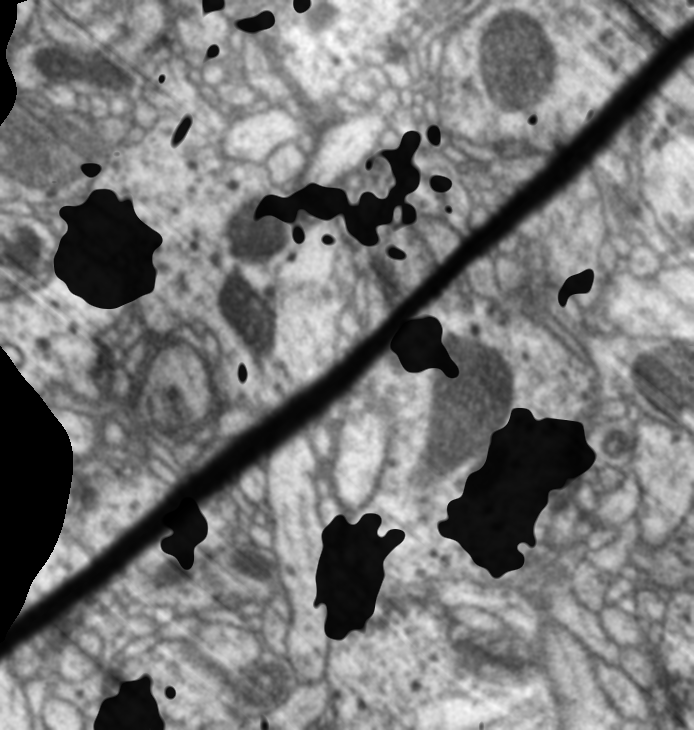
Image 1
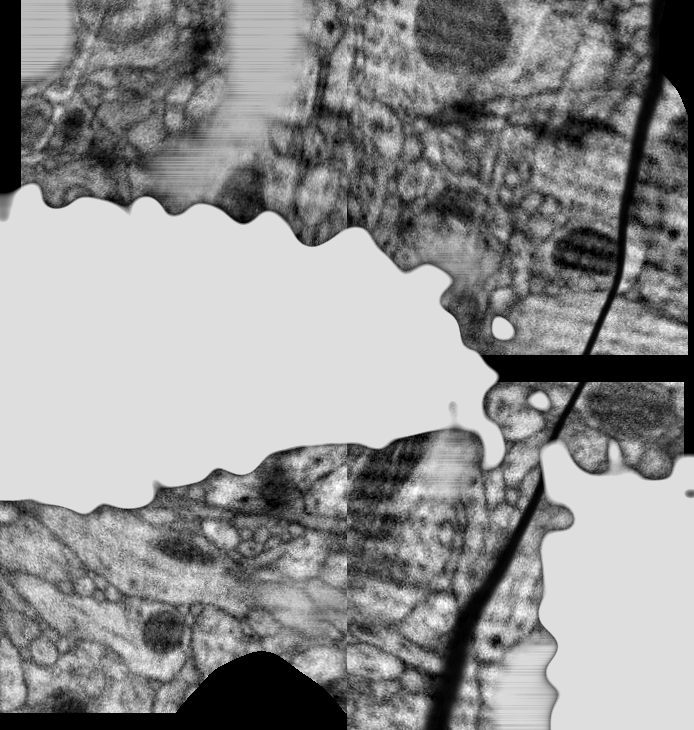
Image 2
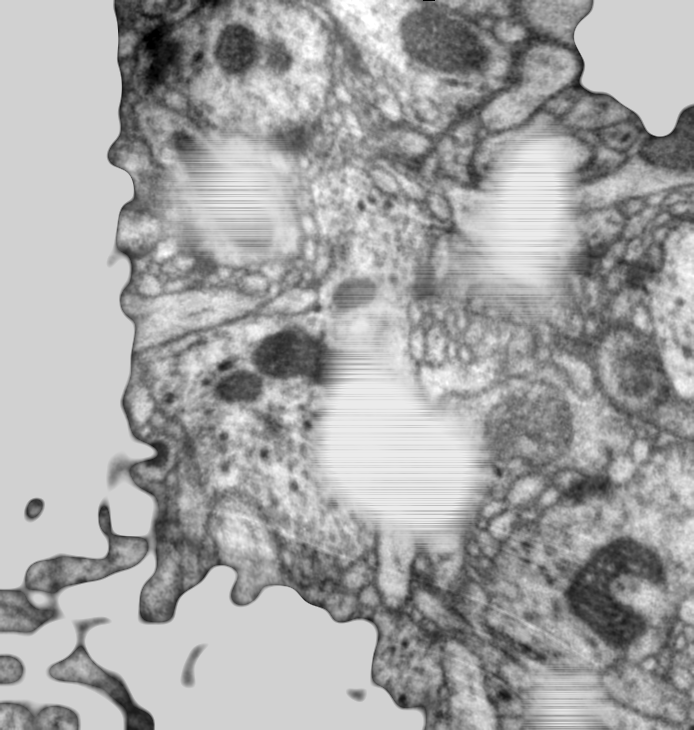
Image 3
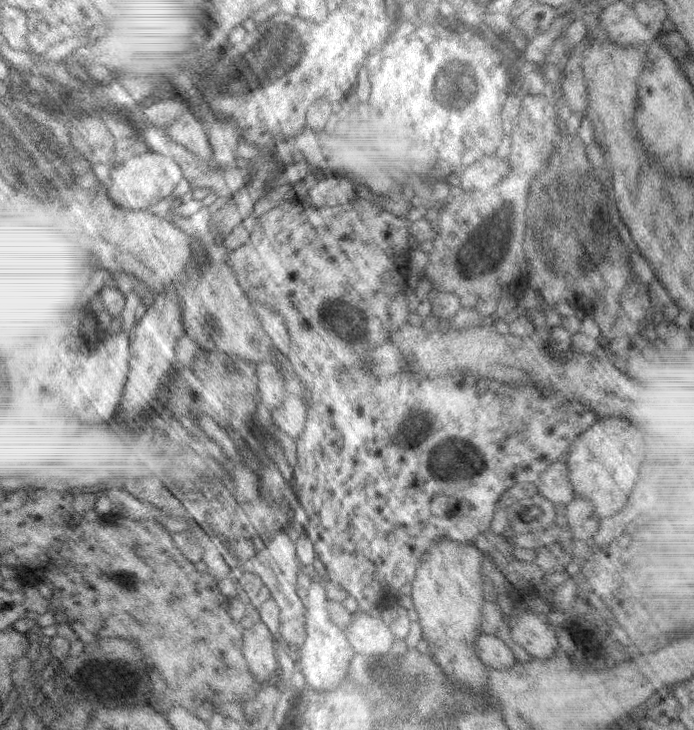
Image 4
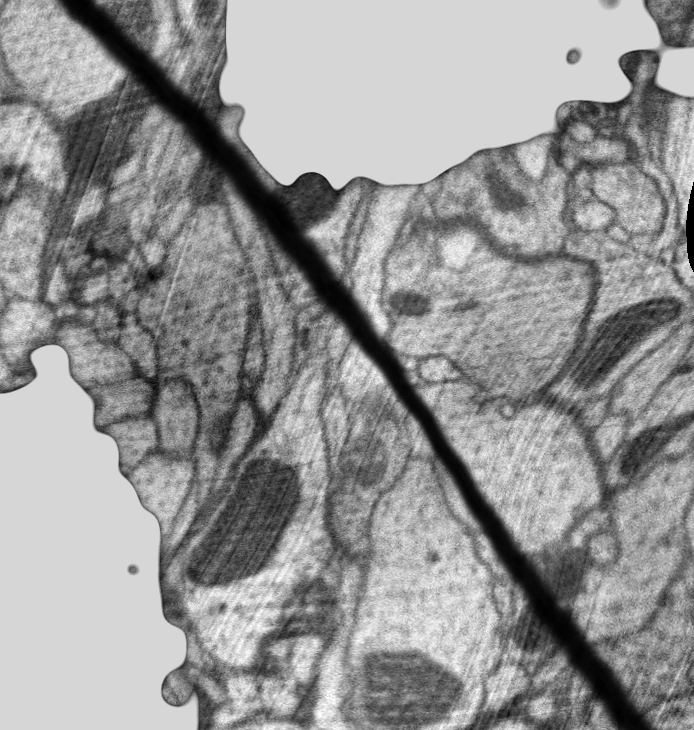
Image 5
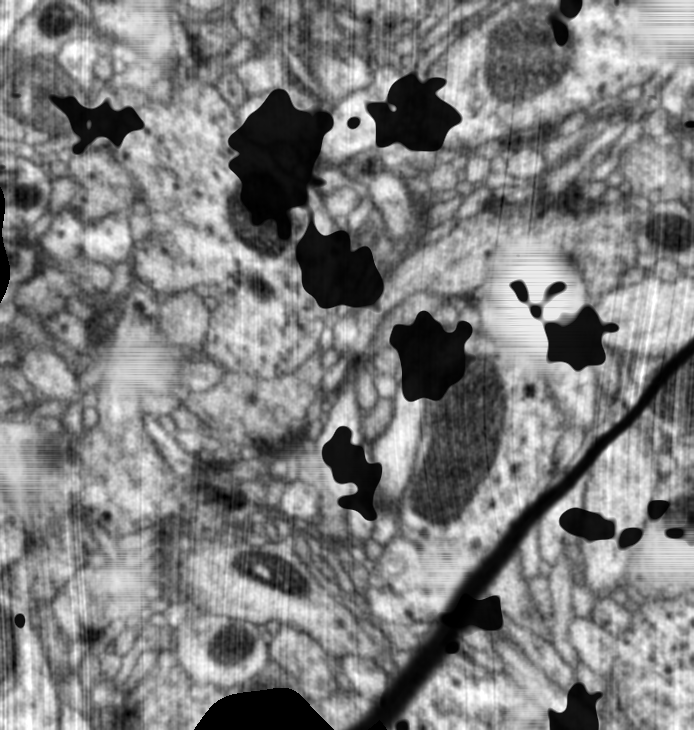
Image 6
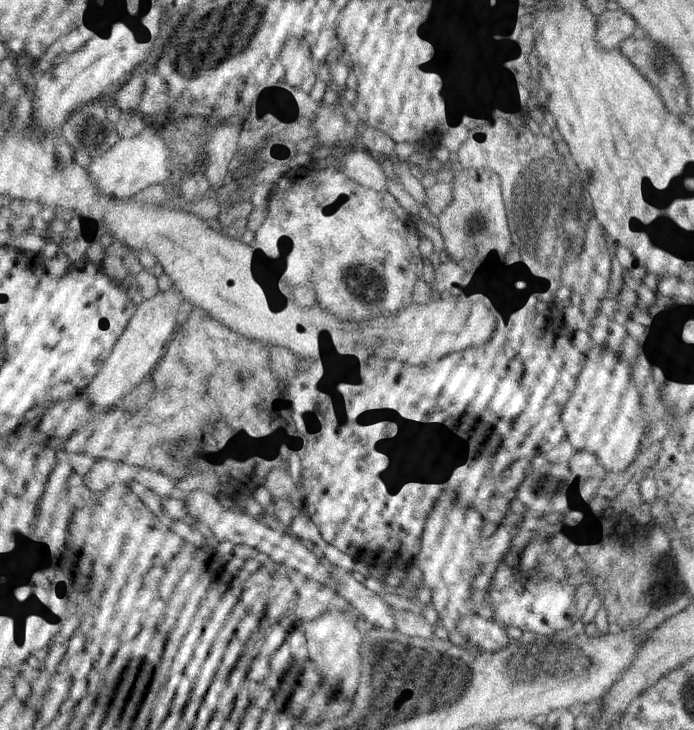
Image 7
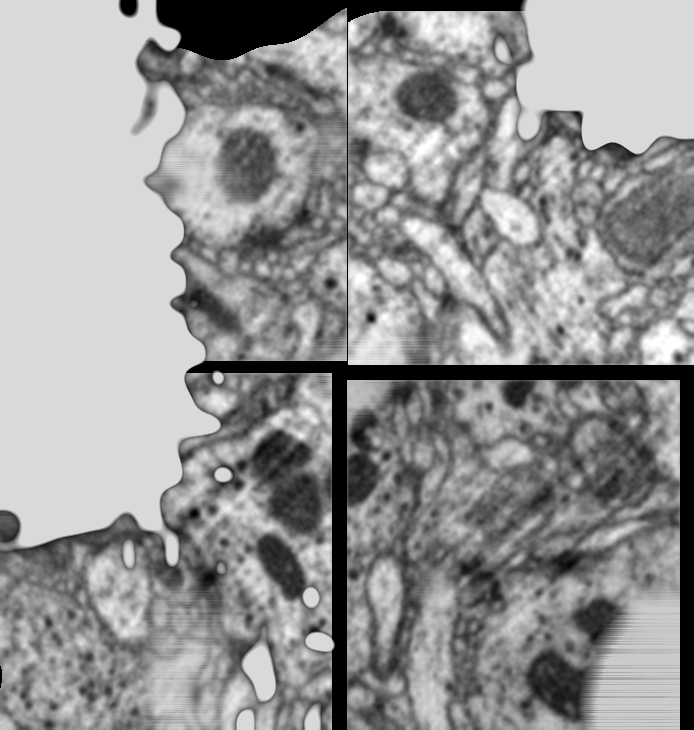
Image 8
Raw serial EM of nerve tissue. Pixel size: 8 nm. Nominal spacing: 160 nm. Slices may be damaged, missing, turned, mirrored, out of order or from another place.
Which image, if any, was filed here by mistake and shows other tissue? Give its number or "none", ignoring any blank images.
5

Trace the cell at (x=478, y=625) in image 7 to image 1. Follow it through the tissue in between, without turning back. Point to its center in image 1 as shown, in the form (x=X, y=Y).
(x=622, y=627)

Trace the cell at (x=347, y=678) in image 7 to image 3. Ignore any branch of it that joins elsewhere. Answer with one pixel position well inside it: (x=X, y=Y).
(x=398, y=544)

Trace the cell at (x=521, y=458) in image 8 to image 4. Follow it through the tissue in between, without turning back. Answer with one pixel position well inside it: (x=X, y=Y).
(x=292, y=420)

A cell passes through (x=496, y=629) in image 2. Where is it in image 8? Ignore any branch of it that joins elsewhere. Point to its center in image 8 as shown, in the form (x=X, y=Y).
(x=118, y=585)

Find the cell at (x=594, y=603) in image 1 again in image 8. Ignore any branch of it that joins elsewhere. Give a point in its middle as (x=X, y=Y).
(x=206, y=704)

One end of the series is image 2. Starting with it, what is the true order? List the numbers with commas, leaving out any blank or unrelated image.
2, 6, 1, 8, 3, 4, 7

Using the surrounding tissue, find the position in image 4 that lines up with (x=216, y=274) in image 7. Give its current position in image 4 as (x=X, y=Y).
(x=197, y=297)

